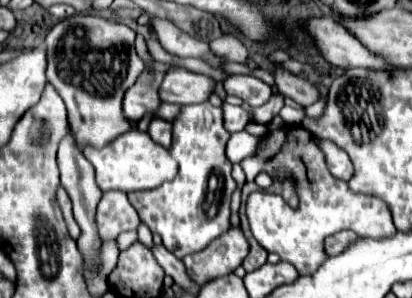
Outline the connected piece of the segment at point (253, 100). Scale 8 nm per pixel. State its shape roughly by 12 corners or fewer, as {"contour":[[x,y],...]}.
{"contour":[[232,74],[224,90],[252,108],[266,104],[272,88],[252,74]]}

